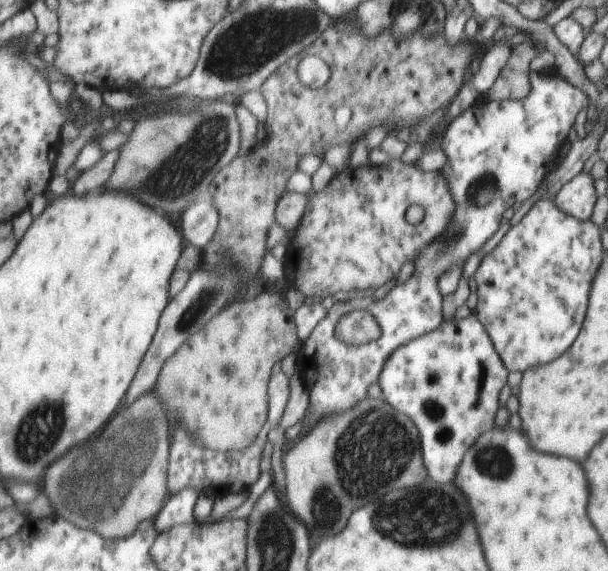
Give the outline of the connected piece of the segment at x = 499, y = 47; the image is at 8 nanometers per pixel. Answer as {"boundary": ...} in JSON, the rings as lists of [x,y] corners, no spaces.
{"boundary":[[[497,42],[484,53],[480,60],[480,68],[474,75],[472,83],[480,97],[494,86],[501,70],[507,65],[514,52],[513,46],[505,45],[505,42]]]}

